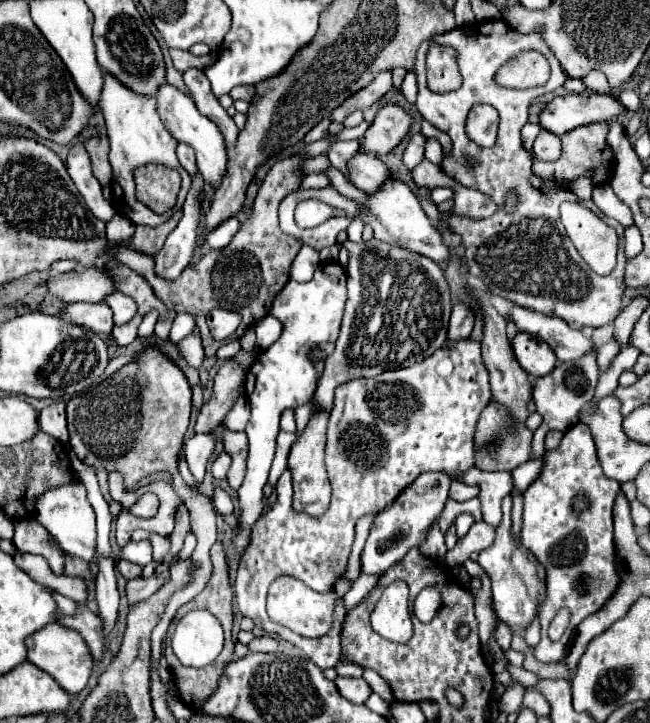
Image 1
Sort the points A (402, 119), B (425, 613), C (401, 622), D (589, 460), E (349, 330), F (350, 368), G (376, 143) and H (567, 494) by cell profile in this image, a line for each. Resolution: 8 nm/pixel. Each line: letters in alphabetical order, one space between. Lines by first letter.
A G
B
C
D H
E F

